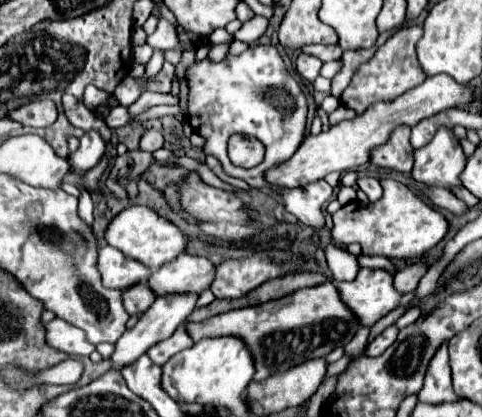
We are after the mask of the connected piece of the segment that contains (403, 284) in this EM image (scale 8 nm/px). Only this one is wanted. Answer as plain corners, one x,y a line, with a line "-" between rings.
411,264
411,266
405,266
403,270
399,270
395,276
393,276
393,288
399,292
399,294
409,294
417,288
419,280
423,278
423,274
427,272
425,266
421,264

